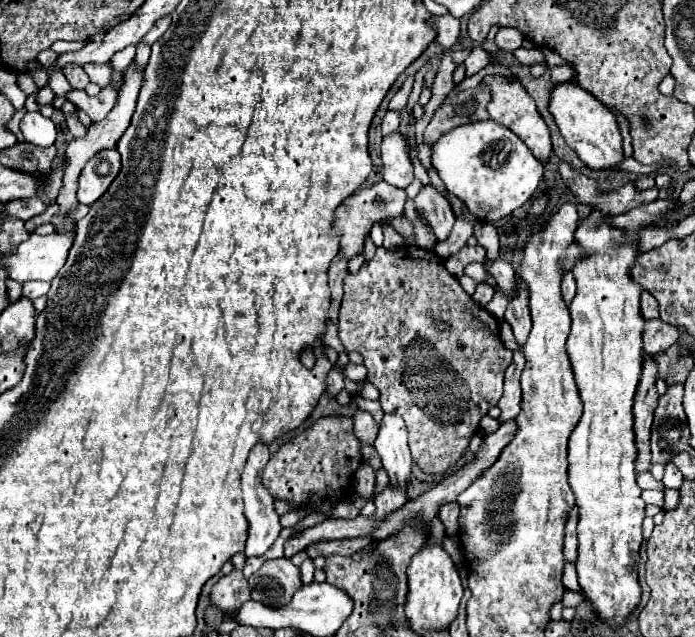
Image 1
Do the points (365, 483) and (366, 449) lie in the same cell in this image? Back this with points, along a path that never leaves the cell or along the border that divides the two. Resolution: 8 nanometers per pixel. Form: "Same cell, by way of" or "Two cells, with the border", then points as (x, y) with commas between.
Two cells, with the border (362, 460), (367, 461), (376, 472)

